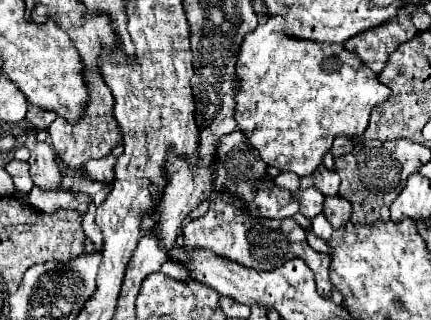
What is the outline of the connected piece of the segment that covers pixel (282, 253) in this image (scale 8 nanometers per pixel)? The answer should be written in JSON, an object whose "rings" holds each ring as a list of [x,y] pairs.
{"rings":[[[214,198],[204,216],[188,220],[182,228],[184,248],[186,250],[210,250],[226,260],[238,262],[252,270],[270,270],[278,268],[284,262],[292,260],[306,246],[306,230],[298,226],[292,218],[270,220],[270,218],[250,218],[246,210],[236,208],[222,198]]]}

